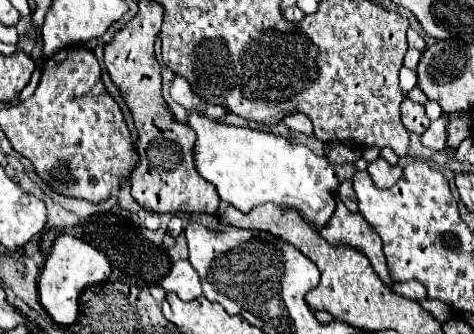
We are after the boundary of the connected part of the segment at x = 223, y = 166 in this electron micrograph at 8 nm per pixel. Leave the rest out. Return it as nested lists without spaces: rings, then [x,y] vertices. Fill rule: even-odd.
[[[198,113],[190,115],[186,123],[198,135],[194,149],[196,169],[216,187],[222,201],[234,205],[242,213],[264,203],[278,203],[298,209],[302,217],[318,229],[328,225],[336,209],[334,197],[340,183],[326,157],[318,157],[306,145],[294,145],[284,137],[218,123]]]

